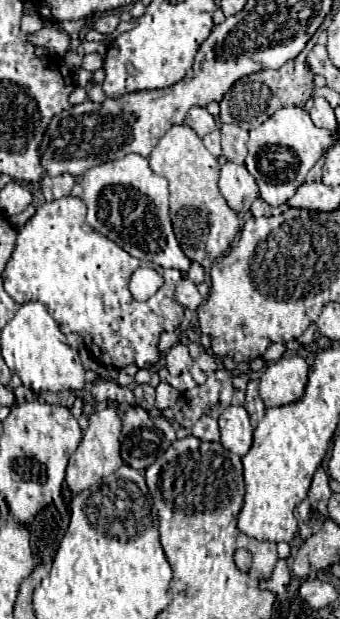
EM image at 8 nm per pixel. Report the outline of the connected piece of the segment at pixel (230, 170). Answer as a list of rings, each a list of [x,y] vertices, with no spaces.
[[[227,161],[221,167],[219,191],[235,213],[247,213],[251,203],[259,197],[259,187],[255,179],[249,175],[247,167],[235,165],[231,161]]]

